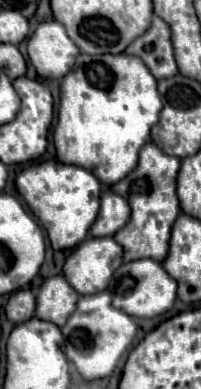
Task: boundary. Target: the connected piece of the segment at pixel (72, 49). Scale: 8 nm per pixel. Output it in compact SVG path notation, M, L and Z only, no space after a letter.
M56 20L38 24L28 40L28 58L42 78L66 76L78 54L78 46L68 38L66 28Z

